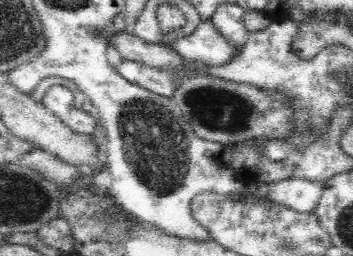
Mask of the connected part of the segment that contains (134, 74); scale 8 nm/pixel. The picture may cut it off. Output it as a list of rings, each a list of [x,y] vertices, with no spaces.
[[[120,60],[116,72],[126,78],[132,86],[146,88],[158,96],[172,98],[176,82],[172,80],[172,72],[158,72],[154,68],[148,68],[144,64],[132,62],[132,60]]]

